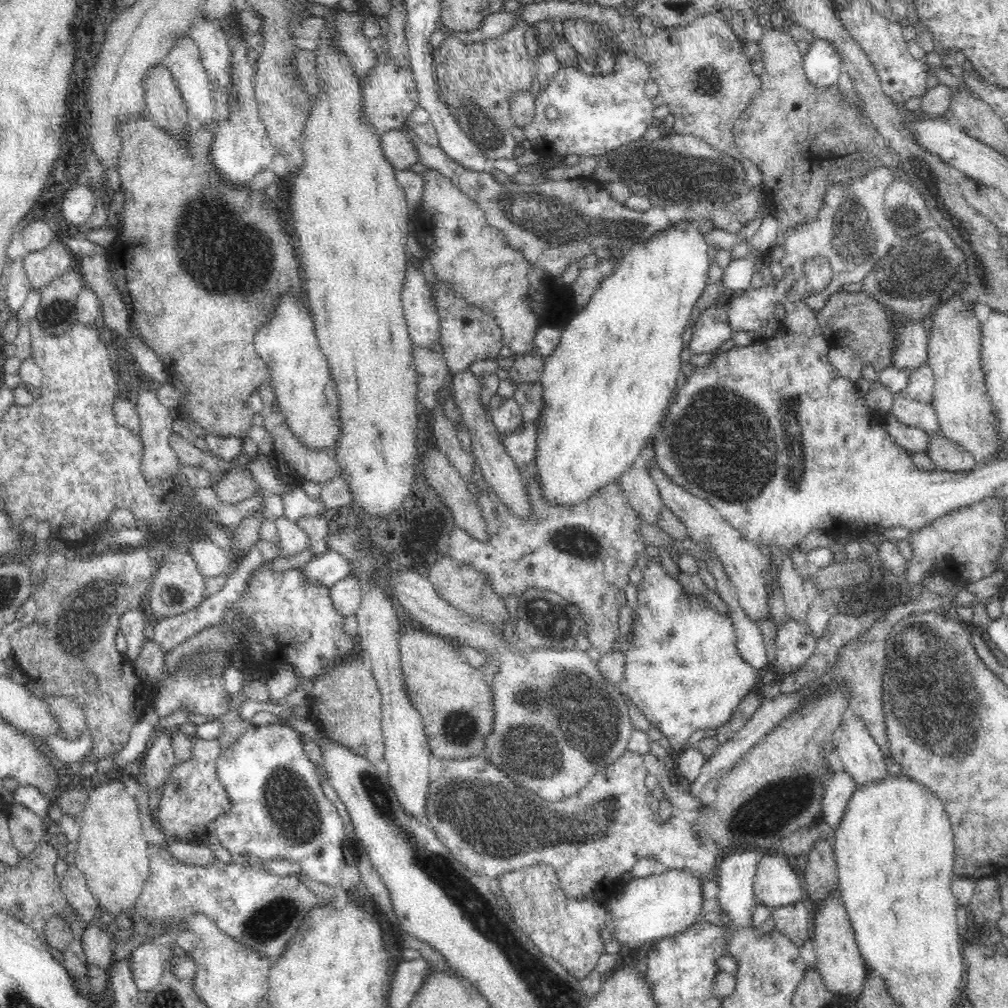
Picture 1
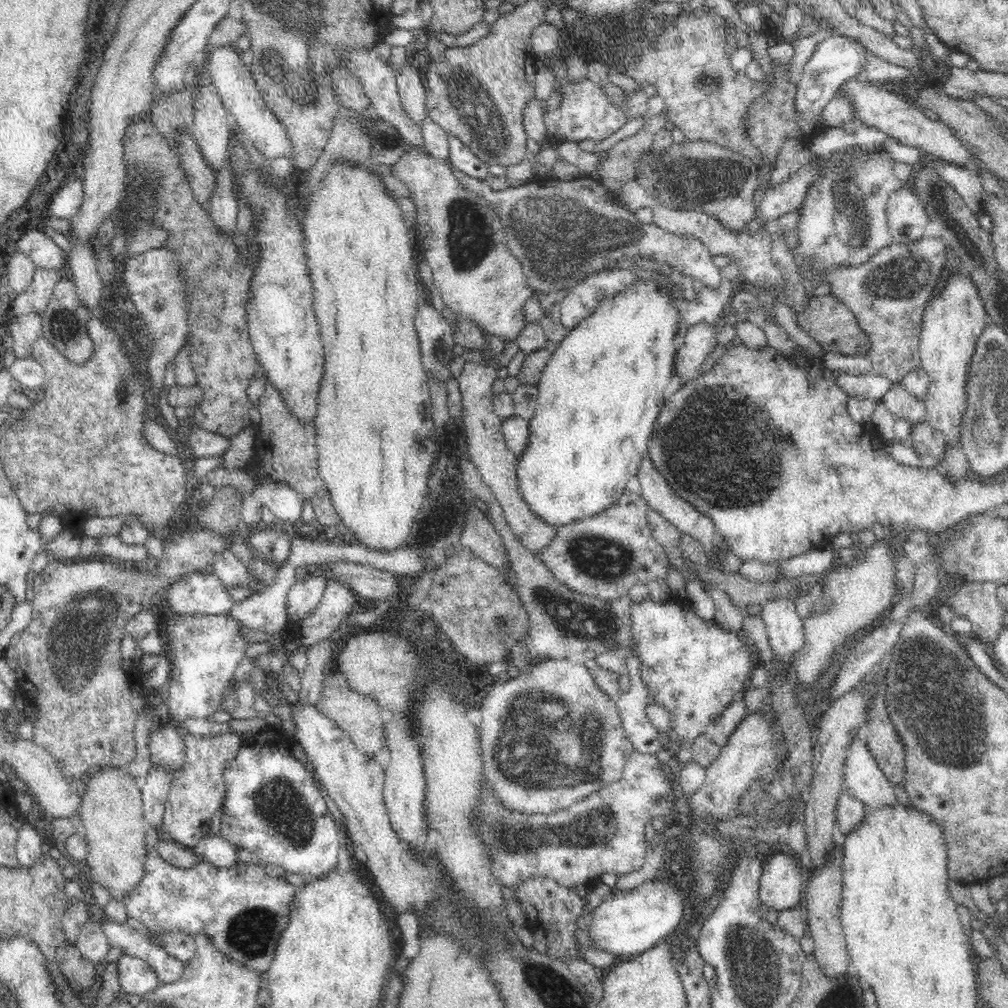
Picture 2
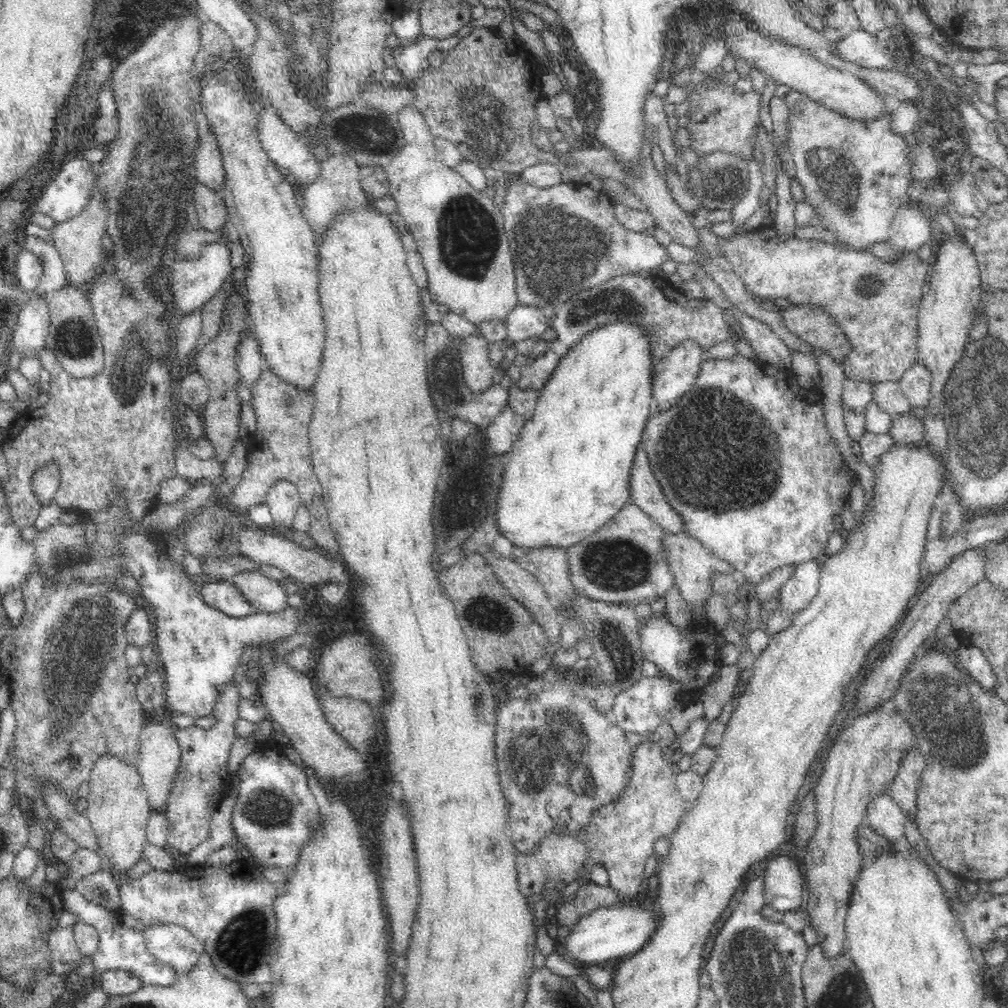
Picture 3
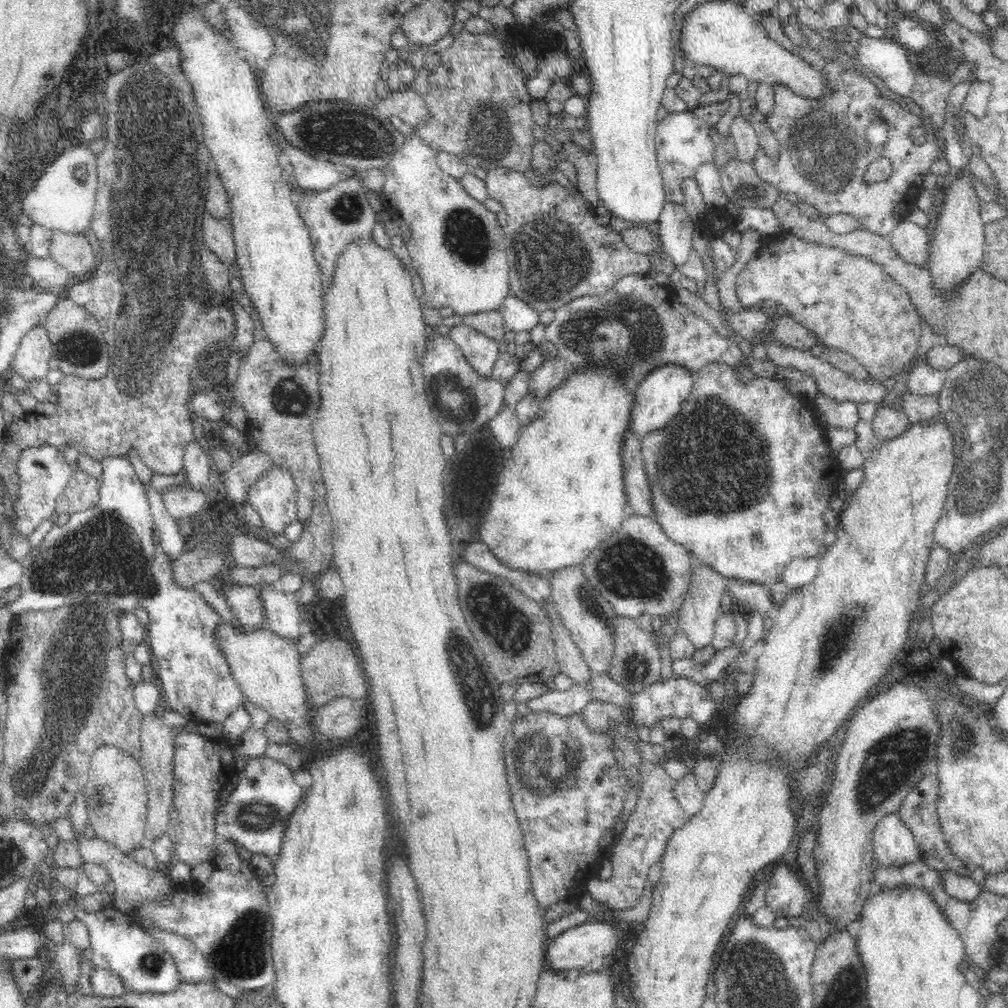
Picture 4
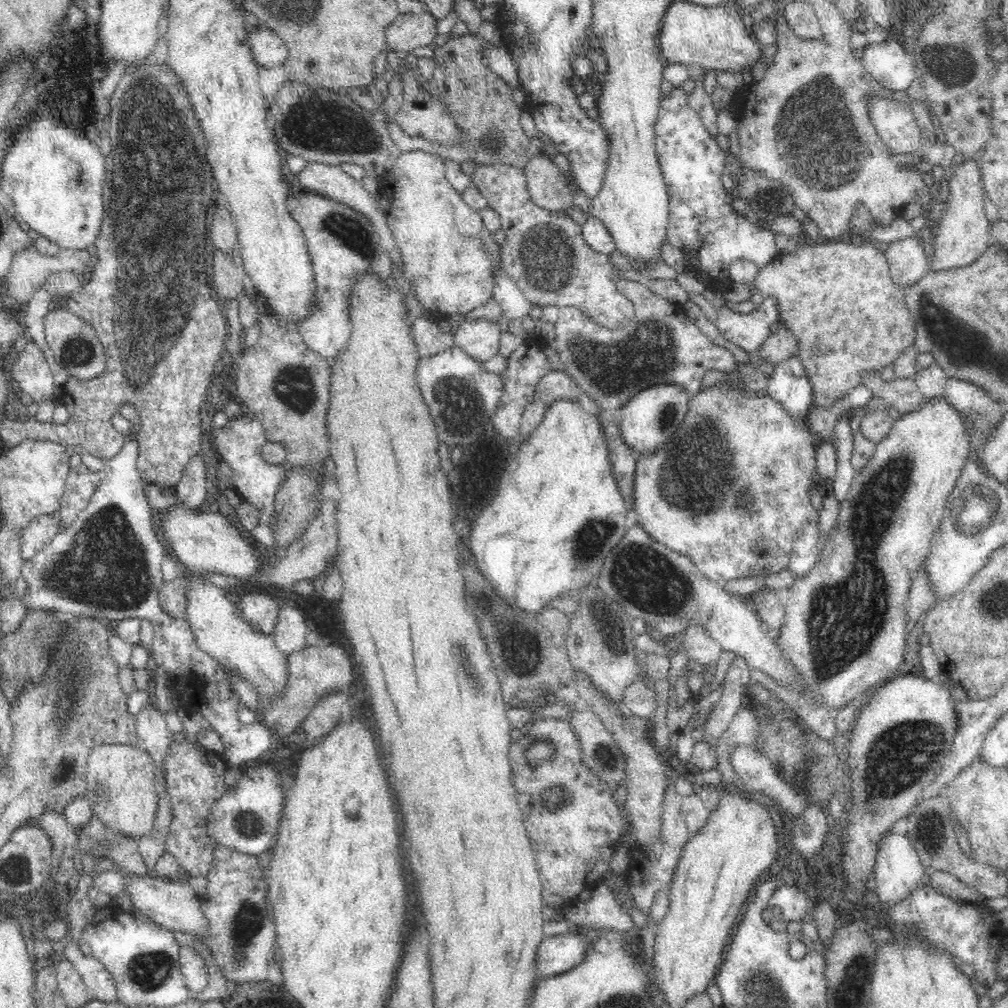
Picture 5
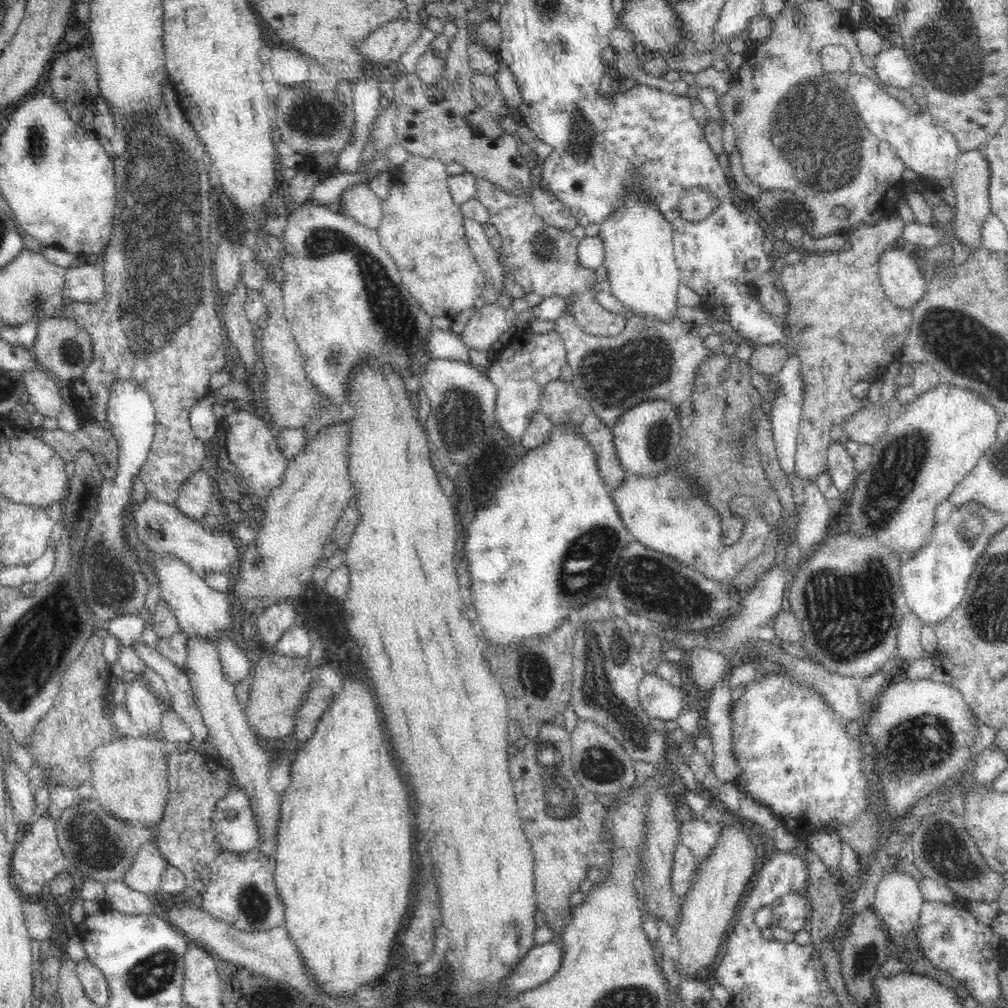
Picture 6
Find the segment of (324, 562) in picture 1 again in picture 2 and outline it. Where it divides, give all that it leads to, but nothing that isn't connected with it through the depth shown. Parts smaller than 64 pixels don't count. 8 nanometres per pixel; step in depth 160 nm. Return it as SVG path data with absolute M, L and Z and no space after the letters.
M308 574L305 579L292 584L286 599L289 625L299 623L316 610L327 582L328 579L324 576Z

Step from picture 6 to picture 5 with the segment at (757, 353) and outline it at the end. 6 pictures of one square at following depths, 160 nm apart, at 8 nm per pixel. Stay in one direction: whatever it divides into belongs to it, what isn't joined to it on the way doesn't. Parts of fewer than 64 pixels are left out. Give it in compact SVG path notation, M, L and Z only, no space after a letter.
M775 326L773 332L760 345L757 359L763 359L774 367L797 354L798 339L785 326Z

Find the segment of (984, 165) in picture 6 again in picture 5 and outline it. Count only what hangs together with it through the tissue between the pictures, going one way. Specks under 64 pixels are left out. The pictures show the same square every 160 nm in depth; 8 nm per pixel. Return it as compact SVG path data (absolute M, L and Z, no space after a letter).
M970 157L962 162L949 181L948 202L943 205L943 216L939 227L928 238L930 248L930 268L940 272L951 268L965 267L974 262L986 250L992 239L989 236L990 225L985 216L985 191L979 160Z

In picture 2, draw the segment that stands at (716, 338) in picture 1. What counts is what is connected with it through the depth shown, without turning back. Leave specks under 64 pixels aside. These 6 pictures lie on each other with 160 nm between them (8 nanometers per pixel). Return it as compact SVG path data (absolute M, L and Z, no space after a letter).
M698 322L682 331L673 360L673 374L678 376L680 386L684 386L688 380L700 375L702 362L718 345L716 344L718 332L718 328L705 322Z

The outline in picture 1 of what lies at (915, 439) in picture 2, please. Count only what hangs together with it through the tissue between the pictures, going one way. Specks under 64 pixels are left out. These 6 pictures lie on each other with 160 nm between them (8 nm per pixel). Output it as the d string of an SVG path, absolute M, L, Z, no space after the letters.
M939 432L929 436L927 455L933 460L935 469L962 472L977 468L977 460L963 447L942 437Z

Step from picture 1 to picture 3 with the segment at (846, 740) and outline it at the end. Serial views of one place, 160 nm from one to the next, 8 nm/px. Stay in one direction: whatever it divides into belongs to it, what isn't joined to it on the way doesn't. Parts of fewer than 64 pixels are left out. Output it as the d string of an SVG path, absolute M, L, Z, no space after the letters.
M889 793L870 800L866 820L878 836L889 840L891 844L904 838L906 816Z

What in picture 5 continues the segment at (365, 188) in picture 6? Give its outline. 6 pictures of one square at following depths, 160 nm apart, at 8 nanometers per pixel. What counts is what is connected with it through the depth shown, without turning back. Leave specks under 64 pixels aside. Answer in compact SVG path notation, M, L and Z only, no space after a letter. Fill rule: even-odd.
M318 162L308 163L306 168L292 180L297 186L297 191L318 193L328 199L342 203L342 205L354 209L362 217L366 217L372 223L375 233L379 235L381 244L384 244L386 251L392 254L394 262L400 262L399 250L394 248L394 235L390 232L389 224L386 223L386 216L382 214L381 208L378 207L376 198L365 190L361 182L346 175L340 166L326 165ZM386 241L388 241L388 244L386 244Z

